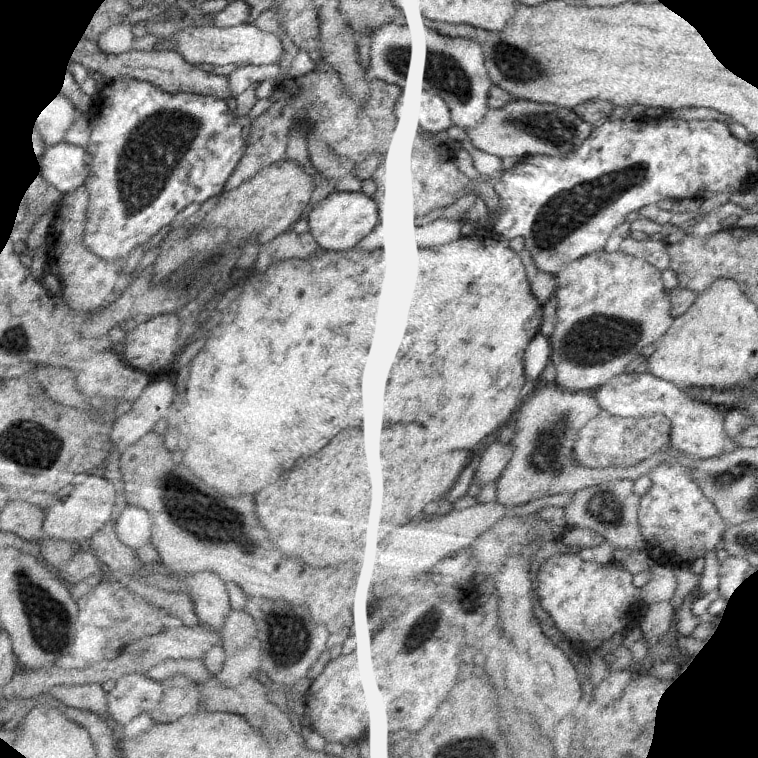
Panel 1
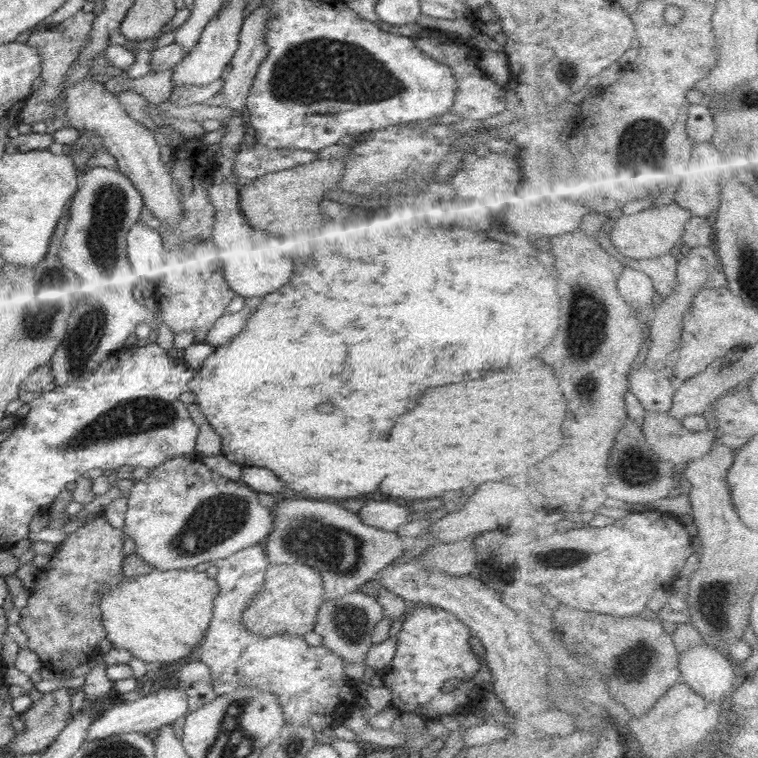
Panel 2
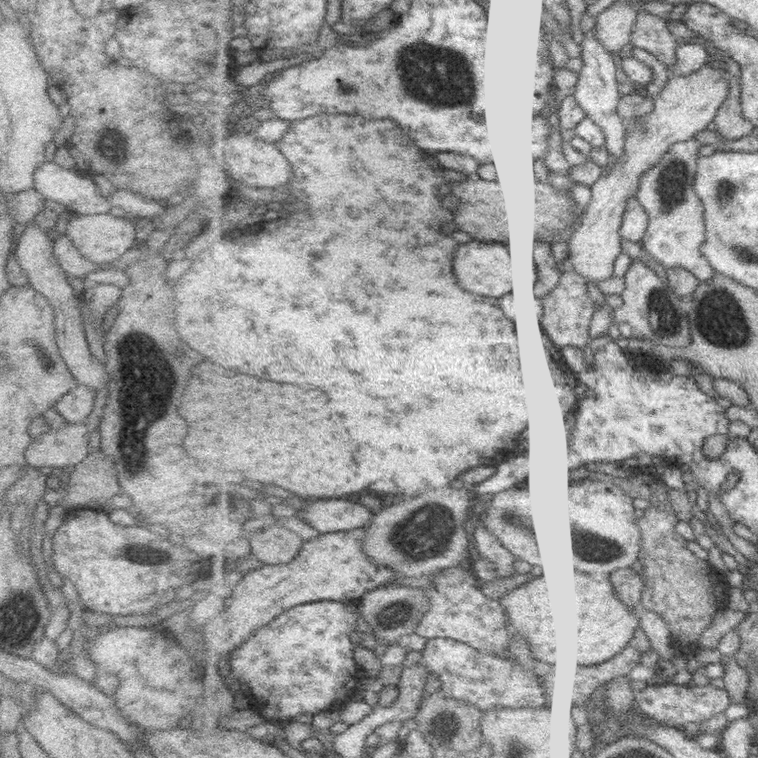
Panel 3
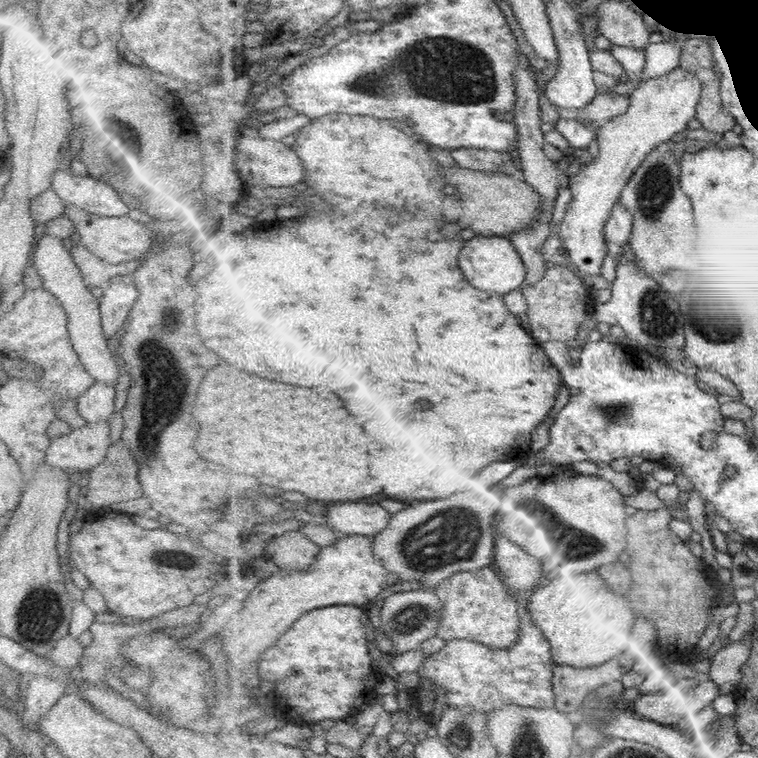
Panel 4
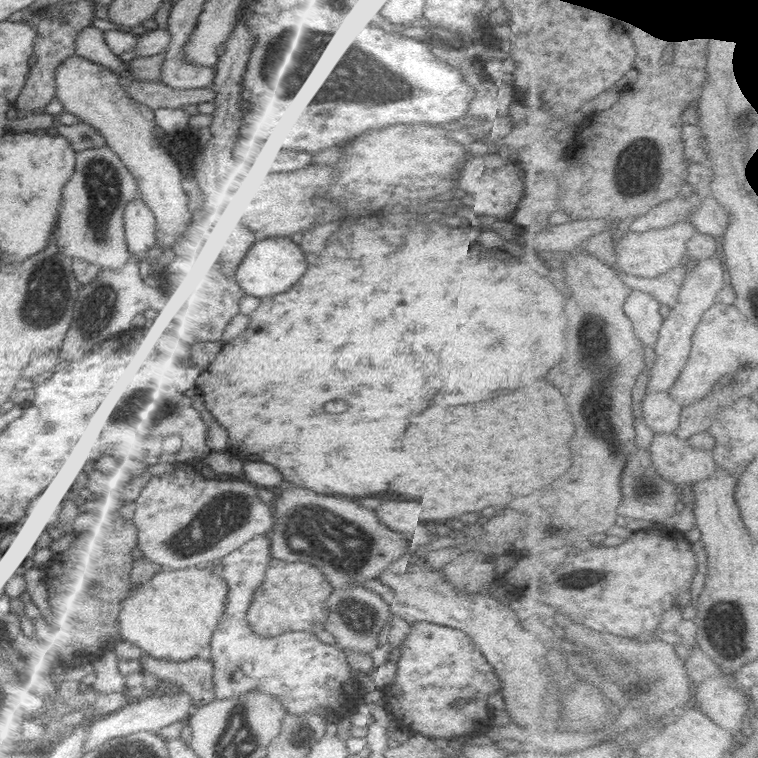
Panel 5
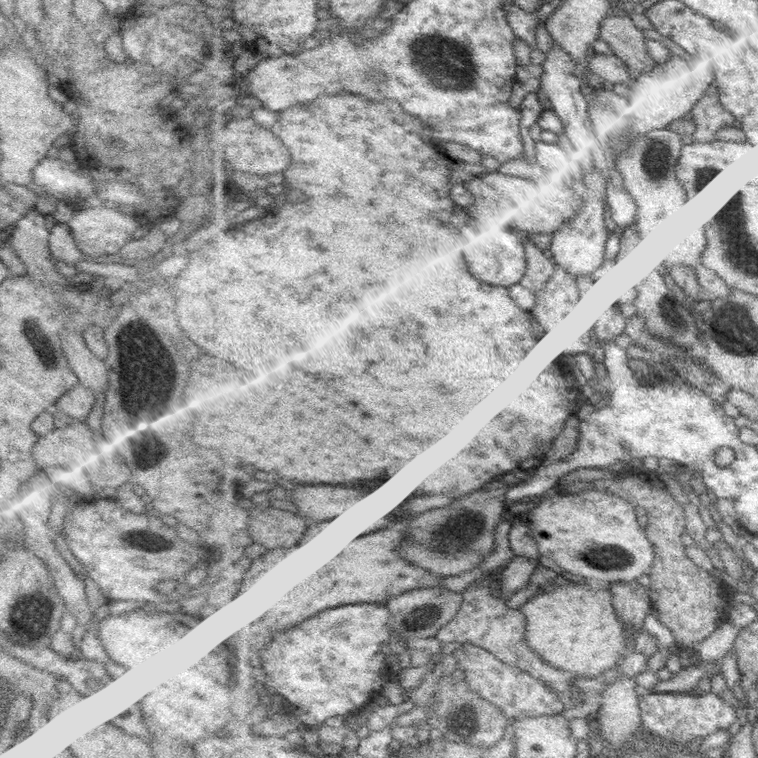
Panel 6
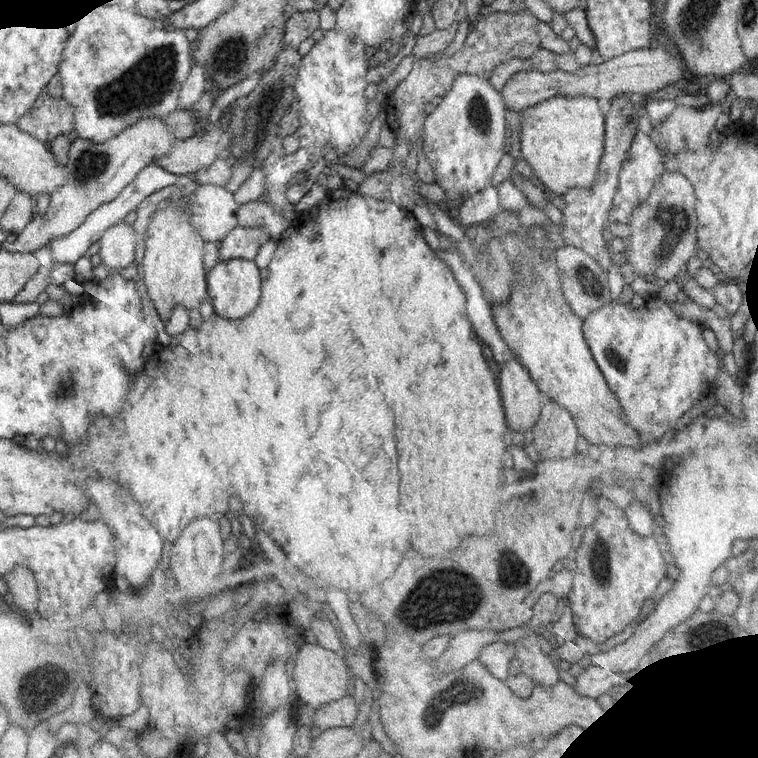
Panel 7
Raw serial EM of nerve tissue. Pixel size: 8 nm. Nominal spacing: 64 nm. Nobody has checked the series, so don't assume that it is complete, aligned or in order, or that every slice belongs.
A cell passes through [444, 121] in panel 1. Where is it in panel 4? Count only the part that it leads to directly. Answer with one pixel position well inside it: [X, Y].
[620, 231]

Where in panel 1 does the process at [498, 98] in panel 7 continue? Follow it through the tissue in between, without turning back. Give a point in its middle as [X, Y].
[612, 304]

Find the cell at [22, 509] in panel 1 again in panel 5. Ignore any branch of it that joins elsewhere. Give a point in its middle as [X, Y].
[711, 220]

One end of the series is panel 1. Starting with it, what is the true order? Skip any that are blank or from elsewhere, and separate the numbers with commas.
1, 2, 5, 4, 3, 6, 7

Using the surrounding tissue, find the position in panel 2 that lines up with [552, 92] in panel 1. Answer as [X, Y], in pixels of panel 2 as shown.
[46, 336]

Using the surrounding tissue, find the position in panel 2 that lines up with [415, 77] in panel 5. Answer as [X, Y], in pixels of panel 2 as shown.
[409, 74]

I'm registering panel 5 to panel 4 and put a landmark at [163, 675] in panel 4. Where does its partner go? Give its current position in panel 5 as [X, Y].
[604, 694]

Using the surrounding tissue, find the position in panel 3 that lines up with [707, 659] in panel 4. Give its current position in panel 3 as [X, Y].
[719, 662]

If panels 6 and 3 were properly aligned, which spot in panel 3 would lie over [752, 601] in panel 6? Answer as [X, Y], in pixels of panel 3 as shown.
[744, 591]

